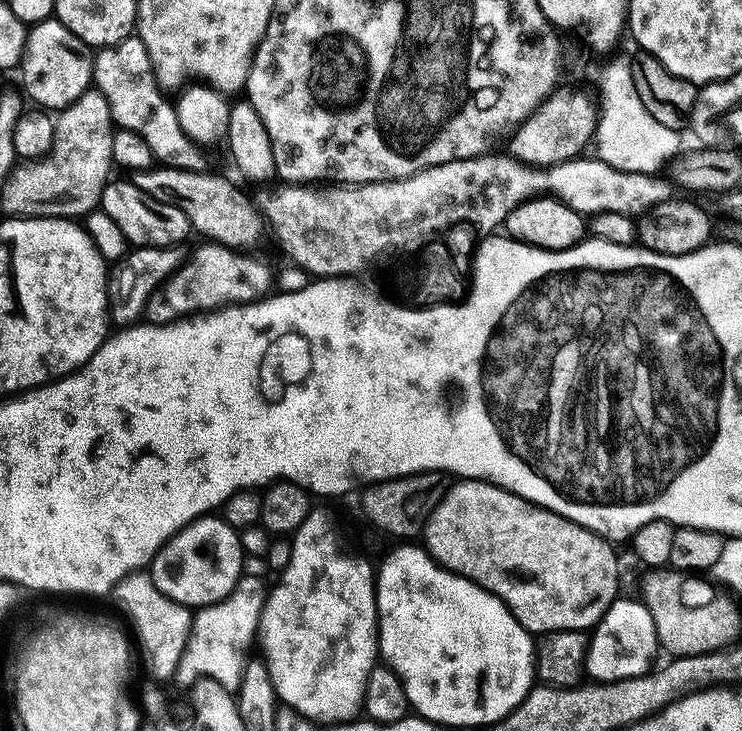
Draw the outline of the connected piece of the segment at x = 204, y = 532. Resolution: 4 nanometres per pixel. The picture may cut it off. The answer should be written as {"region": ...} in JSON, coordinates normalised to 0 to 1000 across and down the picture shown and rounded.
{"region":[[[282,703],[252,717],[237,733],[229,735],[216,750],[214,758],[205,765],[202,787],[213,807],[224,813],[235,824],[248,826],[252,832],[268,834],[305,818],[310,807],[323,795],[326,778],[332,770],[329,750],[323,746],[323,728],[310,721],[295,705]]]}

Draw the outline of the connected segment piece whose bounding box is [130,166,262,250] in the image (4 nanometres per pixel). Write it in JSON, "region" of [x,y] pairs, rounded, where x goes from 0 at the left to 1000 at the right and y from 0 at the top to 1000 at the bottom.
{"region":[[[206,227],[191,230],[177,237],[175,245],[186,260],[191,260],[202,271],[213,276],[237,279],[245,293],[251,293],[255,308],[271,317],[271,324],[282,330],[303,334],[319,342],[340,337],[350,323],[353,298],[344,280],[307,246],[296,241],[284,241],[284,234],[257,235],[244,230]]]}

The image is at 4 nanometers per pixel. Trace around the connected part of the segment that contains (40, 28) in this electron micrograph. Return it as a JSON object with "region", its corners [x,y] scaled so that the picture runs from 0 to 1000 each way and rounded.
{"region":[[[66,25],[39,37],[38,57],[24,103],[39,134],[49,141],[44,144],[59,150],[85,150],[101,142],[111,127],[120,124],[127,109],[125,86],[125,67],[111,52],[101,49],[82,27]]]}

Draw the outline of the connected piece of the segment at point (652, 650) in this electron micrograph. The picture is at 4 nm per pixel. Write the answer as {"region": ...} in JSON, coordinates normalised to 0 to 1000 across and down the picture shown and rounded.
{"region":[[[833,818],[796,860],[790,919],[799,932],[842,930],[850,925],[865,925],[880,912],[879,902],[887,893],[881,845],[872,826],[857,821]]]}

